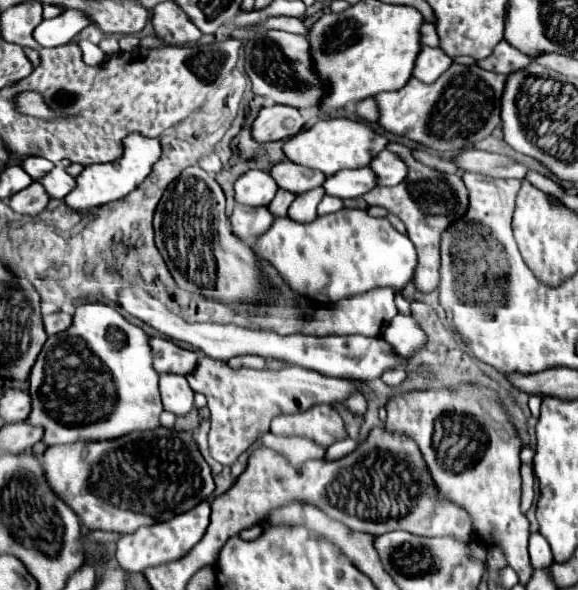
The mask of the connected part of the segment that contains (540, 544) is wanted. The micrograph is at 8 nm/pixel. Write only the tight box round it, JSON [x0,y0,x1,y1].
[530,533,554,569]

